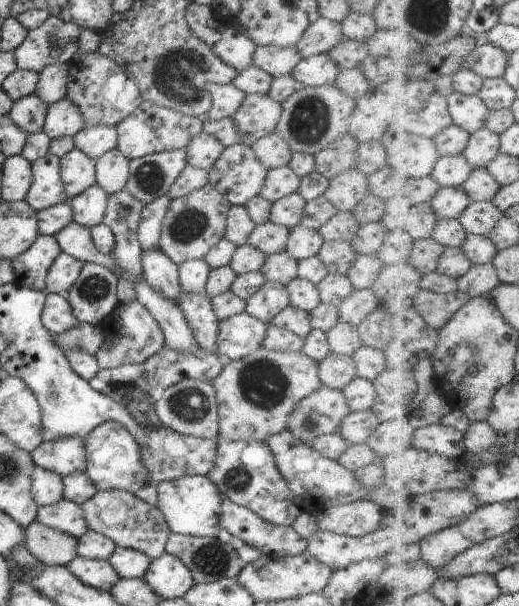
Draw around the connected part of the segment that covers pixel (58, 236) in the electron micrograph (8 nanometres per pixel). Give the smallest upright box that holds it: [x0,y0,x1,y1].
[53,222,123,276]

